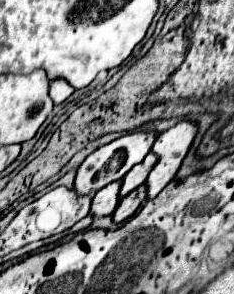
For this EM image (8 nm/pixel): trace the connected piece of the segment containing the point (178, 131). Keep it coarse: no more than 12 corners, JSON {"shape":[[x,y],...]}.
{"shape":[[181,120],[159,134],[159,162],[147,178],[155,198],[177,174],[199,126]]}

